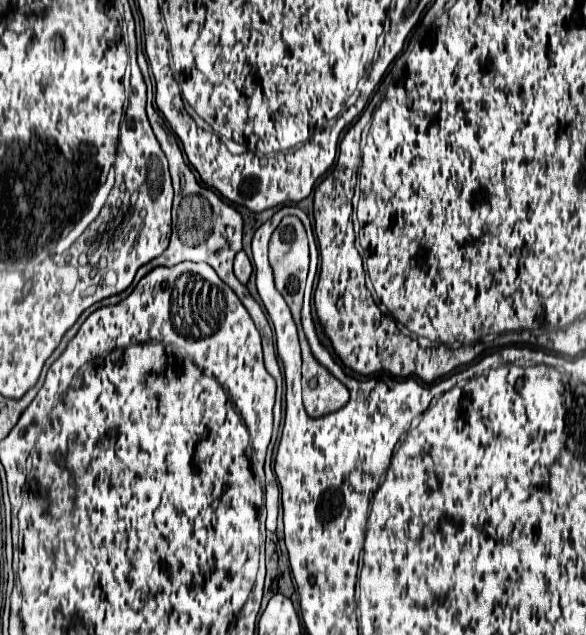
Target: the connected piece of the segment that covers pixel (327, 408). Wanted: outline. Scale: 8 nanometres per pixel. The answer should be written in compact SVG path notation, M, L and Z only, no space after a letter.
M302 352L302 360L302 370L306 374L302 378L304 408L308 416L318 418L340 410L350 398L348 388L338 382L338 378L332 376L322 364L318 364L312 352Z

